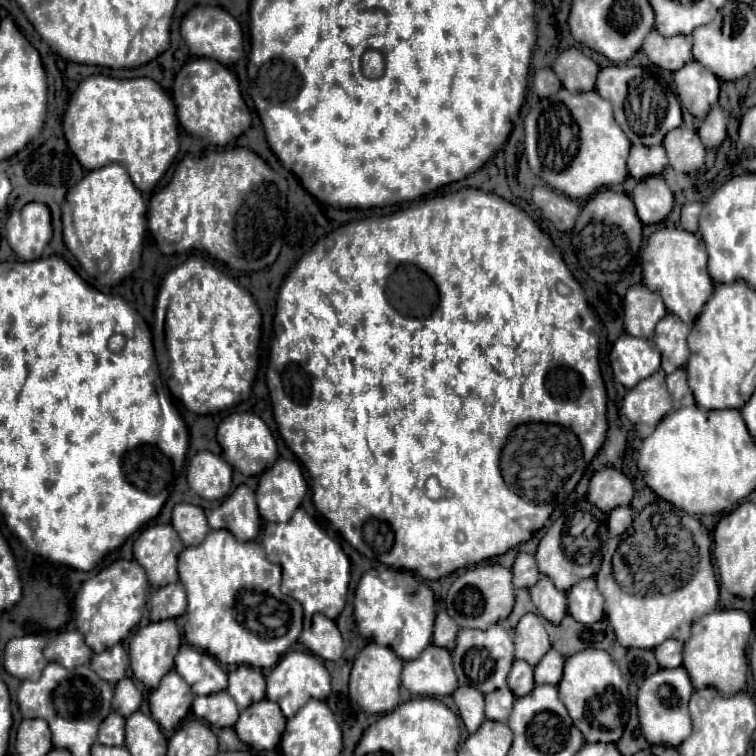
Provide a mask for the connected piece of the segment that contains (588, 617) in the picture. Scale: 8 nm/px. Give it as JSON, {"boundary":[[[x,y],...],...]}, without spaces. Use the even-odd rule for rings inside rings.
{"boundary":[[[595,578],[577,582],[569,592],[569,614],[581,624],[593,624],[603,618],[603,596],[597,590]]]}

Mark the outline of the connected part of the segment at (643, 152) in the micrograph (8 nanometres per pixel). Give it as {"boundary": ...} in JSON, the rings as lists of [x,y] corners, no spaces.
{"boundary":[[[633,146],[627,168],[635,180],[657,176],[667,166],[667,154],[663,146]]]}

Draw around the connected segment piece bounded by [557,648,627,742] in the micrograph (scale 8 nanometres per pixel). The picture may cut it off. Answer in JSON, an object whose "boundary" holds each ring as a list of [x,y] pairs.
{"boundary":[[[585,648],[585,650],[573,654],[571,658],[567,658],[563,680],[559,682],[557,688],[559,688],[559,698],[565,704],[571,720],[583,732],[587,742],[617,742],[621,738],[623,728],[599,728],[597,722],[585,720],[587,718],[585,716],[585,704],[587,704],[589,698],[603,696],[603,694],[607,694],[607,690],[613,690],[613,692],[621,694],[623,698],[627,698],[627,684],[625,684],[621,672],[619,672],[619,666],[615,664],[615,660],[605,650]]]}

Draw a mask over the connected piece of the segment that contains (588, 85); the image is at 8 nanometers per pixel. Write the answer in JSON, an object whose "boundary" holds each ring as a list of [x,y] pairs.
{"boundary":[[[569,48],[557,56],[553,70],[569,92],[589,92],[595,88],[599,66],[579,48]]]}

